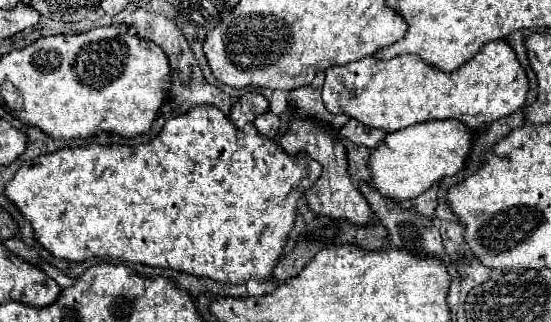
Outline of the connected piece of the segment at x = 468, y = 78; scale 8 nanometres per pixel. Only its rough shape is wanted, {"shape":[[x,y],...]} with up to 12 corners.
{"shape":[[505,39],[439,71],[369,55],[325,75],[323,101],[387,133],[455,119],[477,133],[529,83]]}

